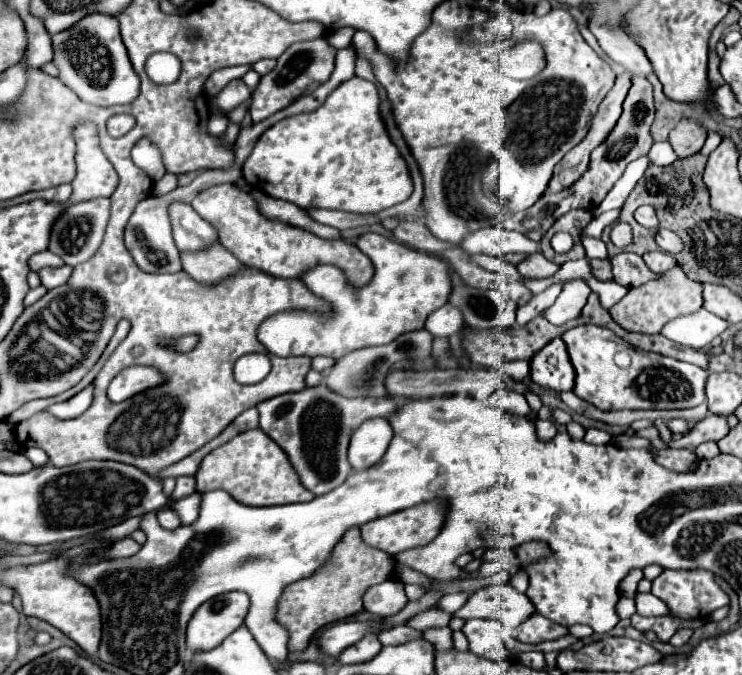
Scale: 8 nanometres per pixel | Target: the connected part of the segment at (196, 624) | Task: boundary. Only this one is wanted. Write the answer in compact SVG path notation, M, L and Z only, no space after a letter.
M226 592L202 604L188 622L188 646L192 650L216 648L226 636L244 624L250 600L246 592Z

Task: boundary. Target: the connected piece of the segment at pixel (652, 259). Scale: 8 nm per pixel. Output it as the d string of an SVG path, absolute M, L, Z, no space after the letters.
M648 252L648 254L644 254L644 262L648 264L648 268L652 272L666 272L676 266L674 256L670 256L666 252Z

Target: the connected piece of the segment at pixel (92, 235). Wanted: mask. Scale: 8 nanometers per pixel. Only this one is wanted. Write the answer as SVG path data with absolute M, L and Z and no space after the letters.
M94 198L94 200L84 200L84 202L70 204L66 214L60 214L58 220L52 226L48 250L54 252L56 256L60 256L66 264L72 264L72 268L74 268L76 264L84 262L86 258L92 258L96 254L96 250L102 244L102 236L104 236L109 218L109 198Z

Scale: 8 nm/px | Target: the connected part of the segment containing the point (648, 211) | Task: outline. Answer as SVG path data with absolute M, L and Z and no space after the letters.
M640 206L635 211L634 218L640 225L646 228L655 228L659 223L654 208L650 208L650 206Z

